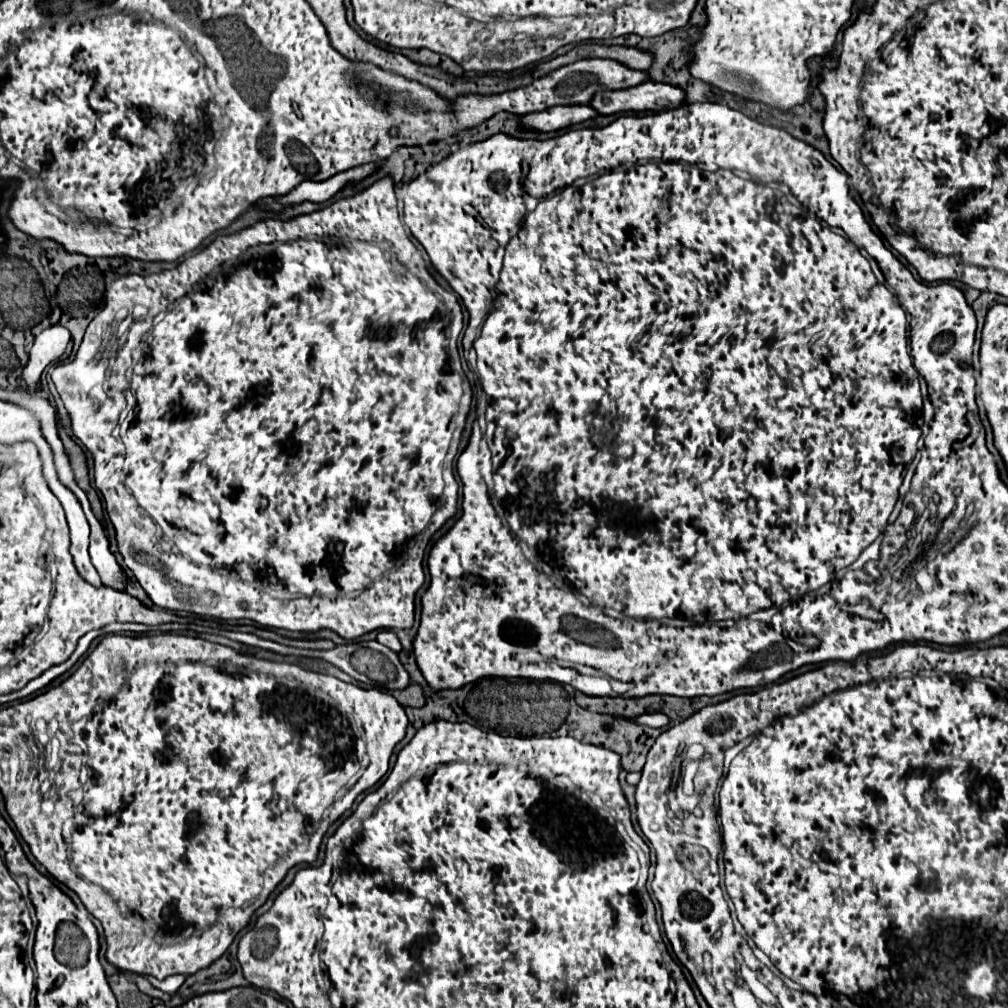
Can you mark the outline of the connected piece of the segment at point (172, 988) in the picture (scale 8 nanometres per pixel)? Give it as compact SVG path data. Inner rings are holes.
M148 976L147 978L153 986L157 986L159 990L163 990L167 994L175 994L179 990L179 986L183 984L183 980L185 980L185 976L169 976L165 980L157 980L155 976Z

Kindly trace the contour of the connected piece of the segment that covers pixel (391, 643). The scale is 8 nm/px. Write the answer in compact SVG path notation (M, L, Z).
M383 630L383 632L379 632L377 634L377 642L385 644L387 648L391 648L391 650L395 650L395 652L401 650L401 644L399 644L396 634L393 634L391 630Z

